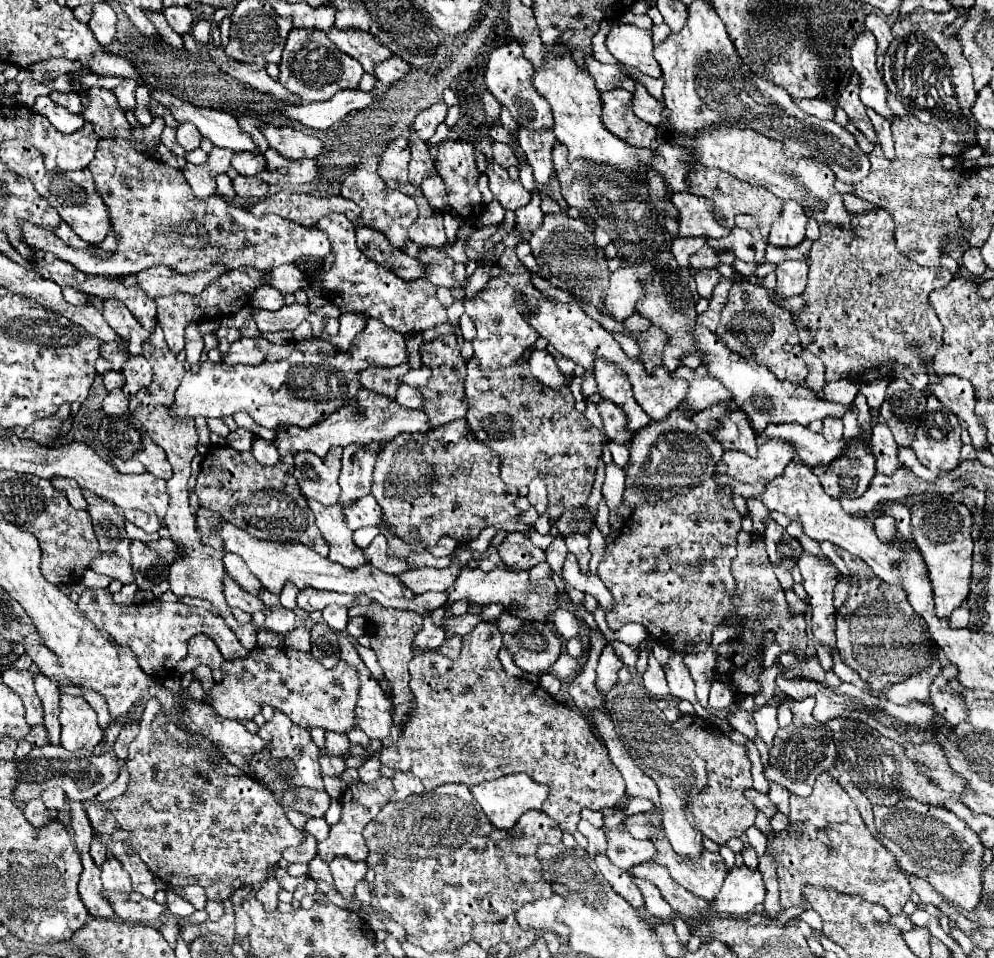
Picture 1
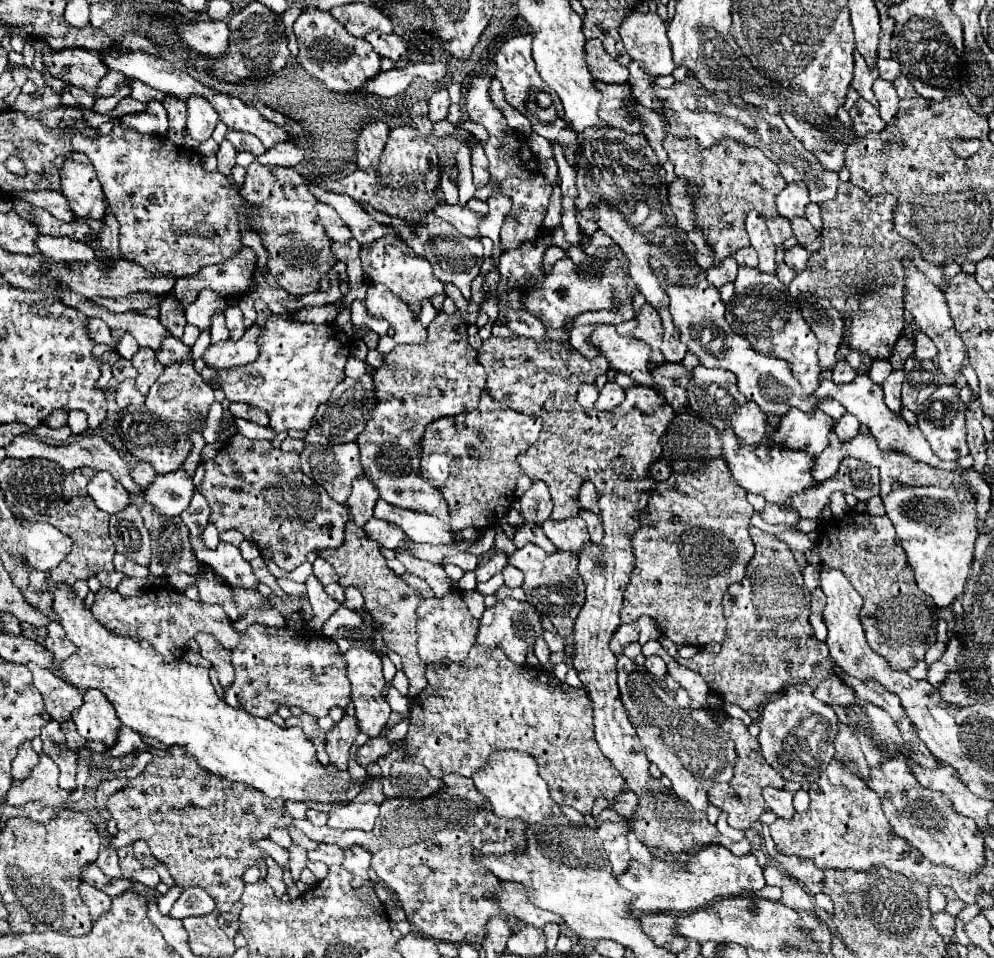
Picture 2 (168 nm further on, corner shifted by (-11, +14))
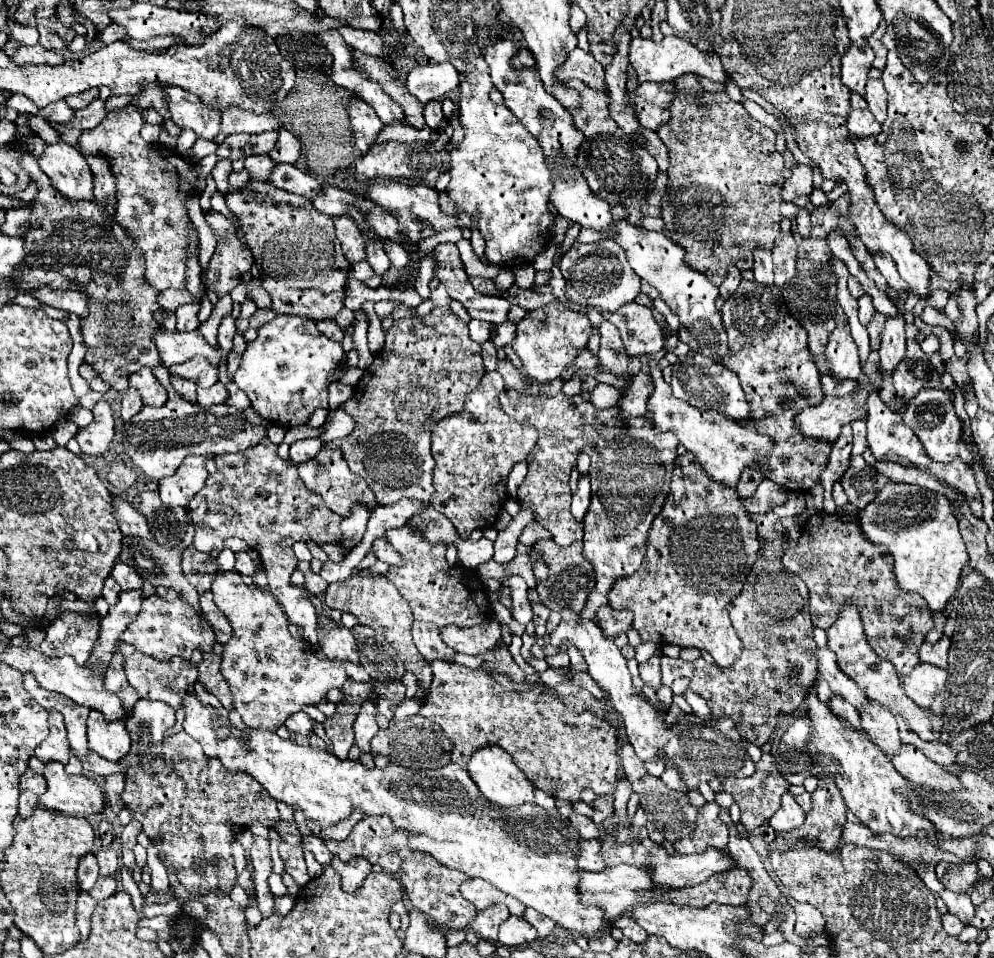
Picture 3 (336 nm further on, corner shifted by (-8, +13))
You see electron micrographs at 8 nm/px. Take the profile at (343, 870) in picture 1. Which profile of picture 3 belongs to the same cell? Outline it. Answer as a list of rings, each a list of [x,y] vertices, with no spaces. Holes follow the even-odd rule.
[[[335,856],[333,862],[331,862],[331,866],[341,876],[341,886],[347,892],[355,892],[357,888],[361,888],[363,886],[363,880],[371,872],[371,864],[367,860],[363,860],[363,858],[351,858],[349,862],[341,862]]]

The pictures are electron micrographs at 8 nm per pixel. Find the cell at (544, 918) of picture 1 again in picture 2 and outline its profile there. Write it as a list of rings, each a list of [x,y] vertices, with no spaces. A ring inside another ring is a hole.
[[[512,881],[504,883],[504,887],[500,891],[500,907],[506,913],[510,913],[534,927],[544,927],[546,923],[562,923],[562,917],[558,917],[550,911],[538,909],[530,901],[530,897],[526,897],[526,889],[522,889],[522,885],[514,885]]]

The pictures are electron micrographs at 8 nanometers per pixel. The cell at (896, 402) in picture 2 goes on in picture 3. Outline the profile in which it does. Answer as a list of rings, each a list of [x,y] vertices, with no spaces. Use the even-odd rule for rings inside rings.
[[[899,312],[893,318],[887,318],[883,332],[881,332],[881,368],[893,372],[893,368],[899,364],[899,360],[905,356],[905,318]]]

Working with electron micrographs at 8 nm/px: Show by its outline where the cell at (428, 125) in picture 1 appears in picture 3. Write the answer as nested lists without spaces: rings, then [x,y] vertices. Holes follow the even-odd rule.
[[[439,100],[429,102],[429,104],[423,108],[423,116],[425,116],[425,124],[427,124],[431,130],[437,130],[437,128],[441,126],[441,120],[443,120],[441,102],[439,102]]]

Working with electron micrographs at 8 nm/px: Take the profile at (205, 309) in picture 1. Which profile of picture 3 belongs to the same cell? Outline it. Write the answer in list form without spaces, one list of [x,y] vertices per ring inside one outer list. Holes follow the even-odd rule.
[[[211,210],[205,216],[209,228],[217,236],[217,248],[215,254],[209,262],[209,272],[205,276],[205,284],[211,290],[217,290],[219,296],[231,292],[239,284],[239,276],[251,270],[253,266],[253,254],[251,250],[243,244],[243,240],[237,236],[235,228],[225,226],[235,226],[233,220],[225,218],[223,214]]]

